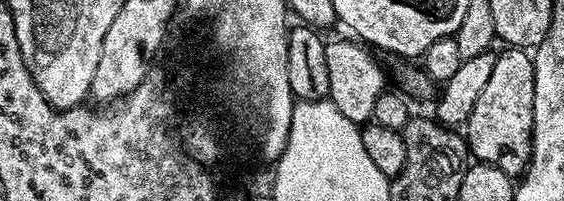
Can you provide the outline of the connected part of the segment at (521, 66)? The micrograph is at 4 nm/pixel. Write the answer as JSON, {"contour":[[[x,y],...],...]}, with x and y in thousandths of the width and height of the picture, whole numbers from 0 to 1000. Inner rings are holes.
{"contour":[[[899,234],[876,284],[872,368],[837,527],[837,567],[826,592],[823,672],[832,771],[842,801],[871,816],[894,846],[908,886],[933,851],[943,746],[943,627],[947,622],[947,289],[934,244]]]}

